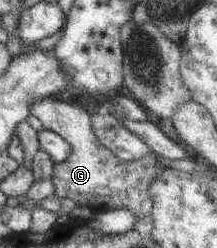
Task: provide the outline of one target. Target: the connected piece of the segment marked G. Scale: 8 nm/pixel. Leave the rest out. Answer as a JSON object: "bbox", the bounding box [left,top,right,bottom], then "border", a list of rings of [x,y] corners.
{"bbox":[29,97,163,220],"border":[[[46,97],[32,101],[29,104],[29,114],[34,118],[38,118],[44,129],[55,132],[71,146],[68,158],[64,162],[53,163],[52,165],[50,179],[54,193],[58,198],[70,198],[70,200],[77,202],[78,206],[92,209],[95,214],[122,207],[130,210],[136,220],[151,214],[153,202],[148,194],[148,187],[153,177],[163,171],[163,168],[157,163],[157,160],[159,160],[158,155],[148,154],[130,162],[116,158],[105,146],[100,144],[100,141],[92,132],[88,112],[77,105],[67,104],[61,101],[60,98]]]}

